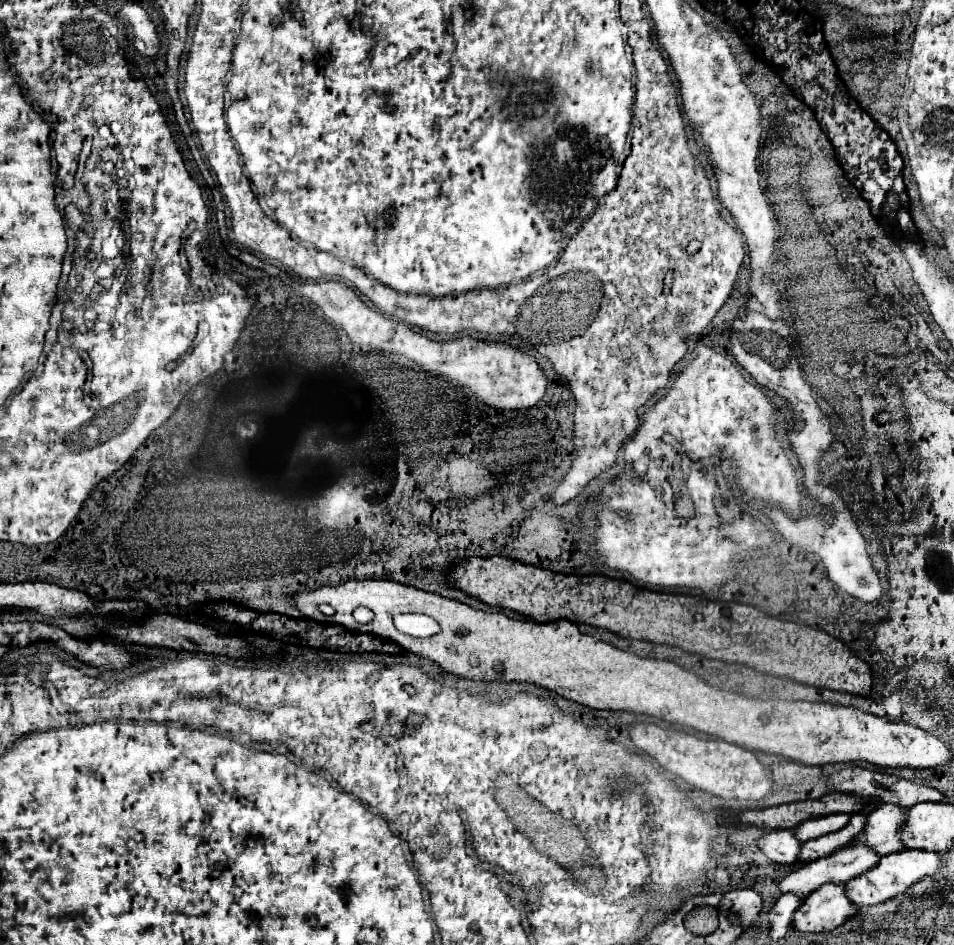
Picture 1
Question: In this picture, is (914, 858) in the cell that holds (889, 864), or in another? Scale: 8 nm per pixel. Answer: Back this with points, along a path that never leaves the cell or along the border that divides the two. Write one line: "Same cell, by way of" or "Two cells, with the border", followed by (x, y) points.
Same cell, by way of (902, 862)

